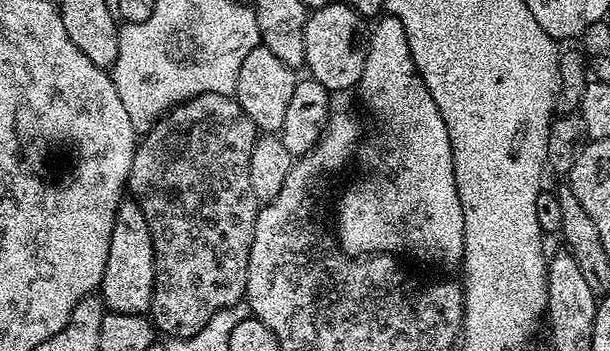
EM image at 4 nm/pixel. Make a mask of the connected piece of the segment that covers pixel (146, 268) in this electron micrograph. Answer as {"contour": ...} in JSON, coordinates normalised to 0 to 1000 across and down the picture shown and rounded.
{"contour":[[[208,561],[197,575],[189,610],[185,675],[179,675],[179,744],[172,744],[172,778],[161,815],[169,872],[175,886],[241,897],[248,883],[252,809],[254,724],[244,630],[238,630],[231,581]]]}

